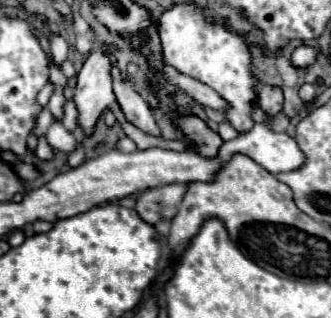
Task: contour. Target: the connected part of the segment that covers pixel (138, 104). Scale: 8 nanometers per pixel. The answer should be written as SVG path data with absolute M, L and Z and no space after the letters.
M100 44L100 50L108 56L110 60L110 66L112 66L112 84L114 84L114 94L116 94L116 100L118 104L122 106L126 118L136 126L140 128L142 132L148 132L148 134L160 134L156 122L154 122L154 116L148 108L148 104L144 102L144 98L132 90L132 86L126 84L120 68L118 68L118 62L116 62L116 48L114 46L108 46L108 44Z

